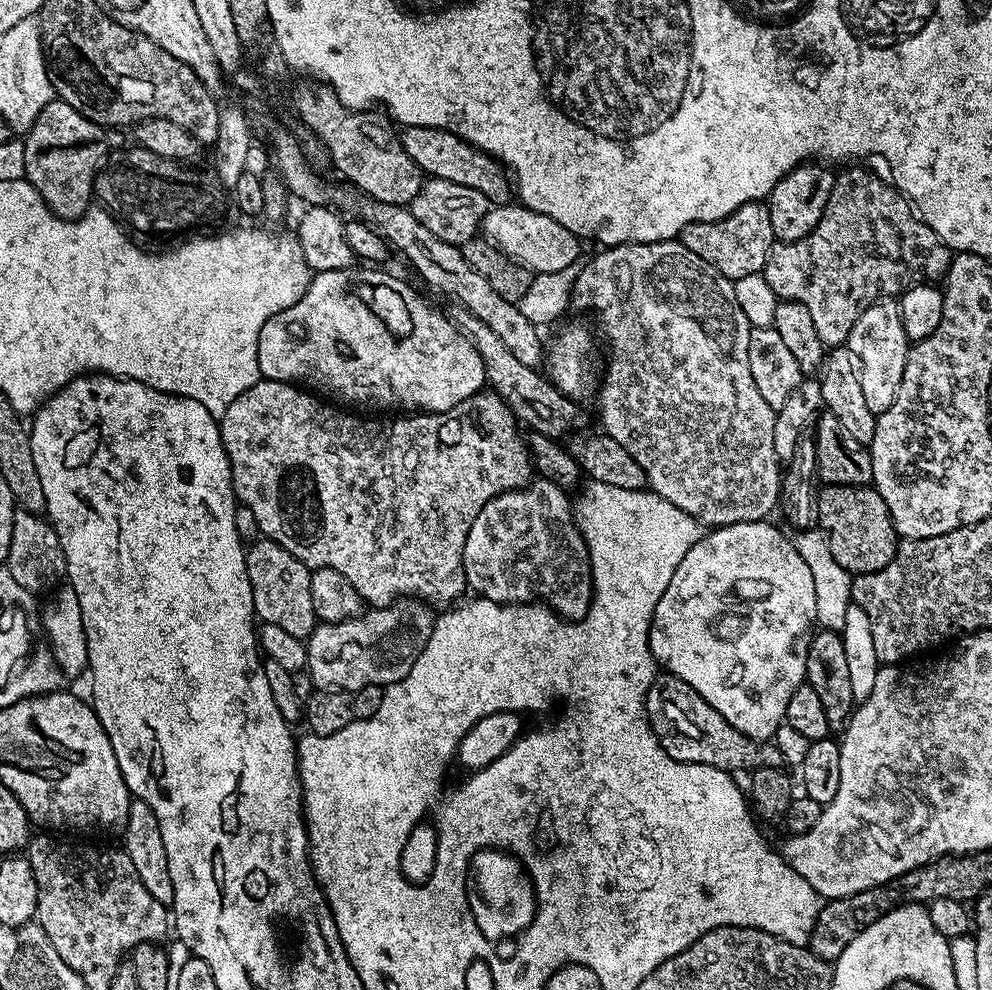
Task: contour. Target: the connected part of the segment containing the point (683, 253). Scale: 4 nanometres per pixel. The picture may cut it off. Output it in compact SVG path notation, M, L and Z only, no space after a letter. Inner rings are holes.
M679 239L659 240L658 242L650 242L649 244L617 244L615 246L605 247L600 253L593 258L592 261L585 263L580 269L577 280L573 284L571 307L589 308L596 315L596 320L600 323L600 332L604 335L604 340L608 343L608 365L605 366L604 372L602 368L602 379L598 384L598 397L600 396L600 420L604 423L603 431L610 438L614 438L614 442L618 442L618 446L622 446L626 450L626 454L630 454L630 458L634 458L634 462L638 462L638 466L642 466L642 470L648 479L647 487L653 492L657 492L662 498L666 498L670 502L674 502L674 506L678 506L678 510L686 510L686 514L690 514L695 520L699 520L704 526L723 526L726 524L741 524L742 522L754 522L755 520L764 520L777 507L780 498L780 477L782 475L782 462L776 456L774 450L774 422L776 421L776 409L766 402L766 398L762 398L762 394L758 391L758 386L754 386L754 374L750 374L750 334L752 333L752 323L746 318L746 314L742 314L742 306L738 306L738 298L734 298L734 283L727 280L721 272L714 270L714 266L710 266L710 262L706 262L702 258L698 258L698 254L694 254L694 250L686 250L686 246L680 243ZM644 260L652 262L656 260L656 272L646 272L650 268L654 268L654 264L646 266Z

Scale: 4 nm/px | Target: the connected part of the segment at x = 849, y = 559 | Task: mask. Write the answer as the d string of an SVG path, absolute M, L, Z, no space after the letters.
M830 484L819 489L818 524L828 538L830 554L847 572L877 572L894 558L898 547L896 527L875 487L862 484Z

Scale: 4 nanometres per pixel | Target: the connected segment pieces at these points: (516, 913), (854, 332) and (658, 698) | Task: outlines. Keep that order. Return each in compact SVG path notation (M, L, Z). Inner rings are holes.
M479 851L474 856L467 874L467 898L475 924L490 942L523 933L536 901L535 887L523 863L498 851Z
M877 302L868 307L854 322L846 341L852 359L858 365L863 397L873 414L881 416L890 410L902 382L902 370L906 370L906 358L910 341L902 326L900 306L896 302Z
M661 671L654 682L650 682L650 690L644 699L644 712L662 750L678 762L714 766L729 774L737 774L743 768L778 768L784 764L782 750L778 750L775 743L752 740L734 730L734 726L730 726L730 722L726 722L726 718L722 718L722 714L718 714L718 710L714 710L698 690L694 690L694 686L686 686L682 678L671 676L666 671Z

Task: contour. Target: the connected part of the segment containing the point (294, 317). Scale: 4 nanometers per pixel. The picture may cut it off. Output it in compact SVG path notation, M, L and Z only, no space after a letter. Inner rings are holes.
M353 266L342 270L315 273L306 294L302 294L302 298L298 298L298 302L294 302L294 306L274 314L272 319L266 322L266 326L262 326L258 338L258 366L261 377L265 380L287 380L300 386L311 386L313 389L321 388L321 390L316 390L344 406L361 404L364 408L400 408L396 410L415 410L417 413L445 412L458 406L458 402L481 391L486 384L484 363L467 335L449 317L448 321L438 309L431 308L406 281L399 280L398 277L391 276L388 272L375 272L372 268L375 267Z

